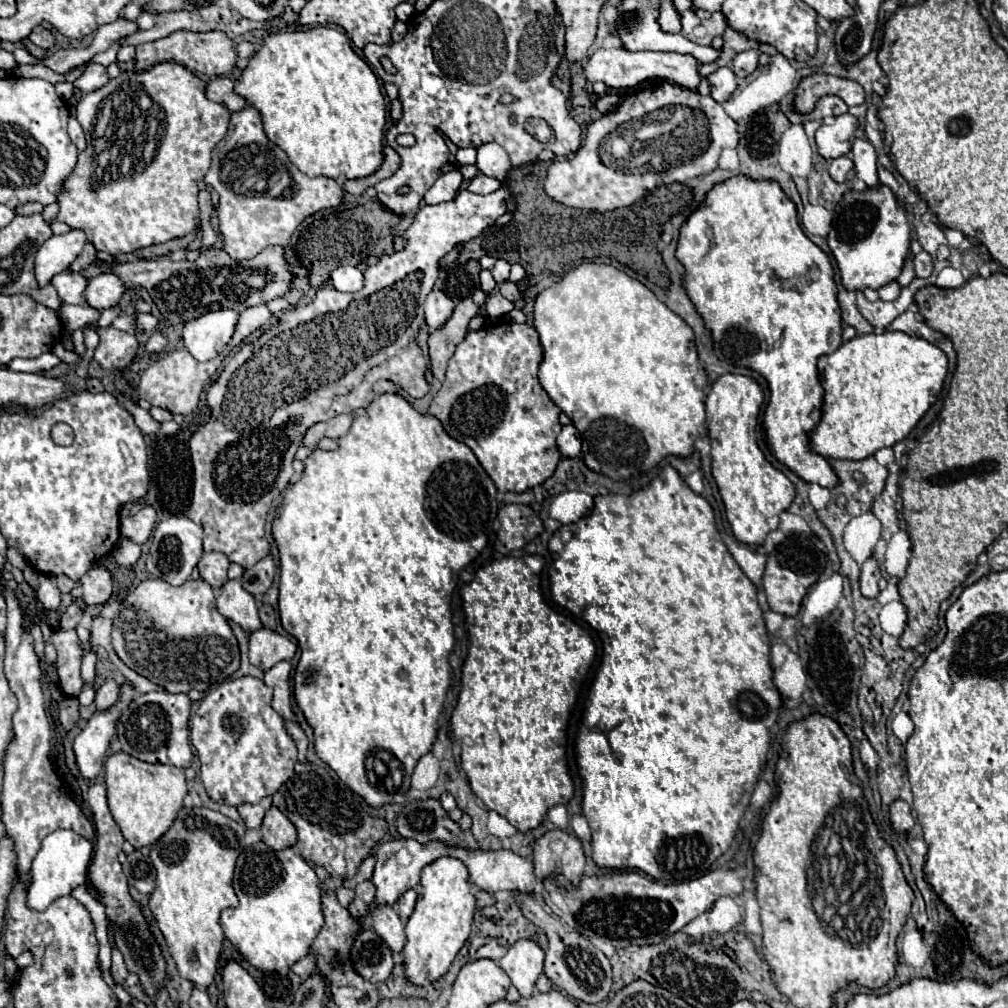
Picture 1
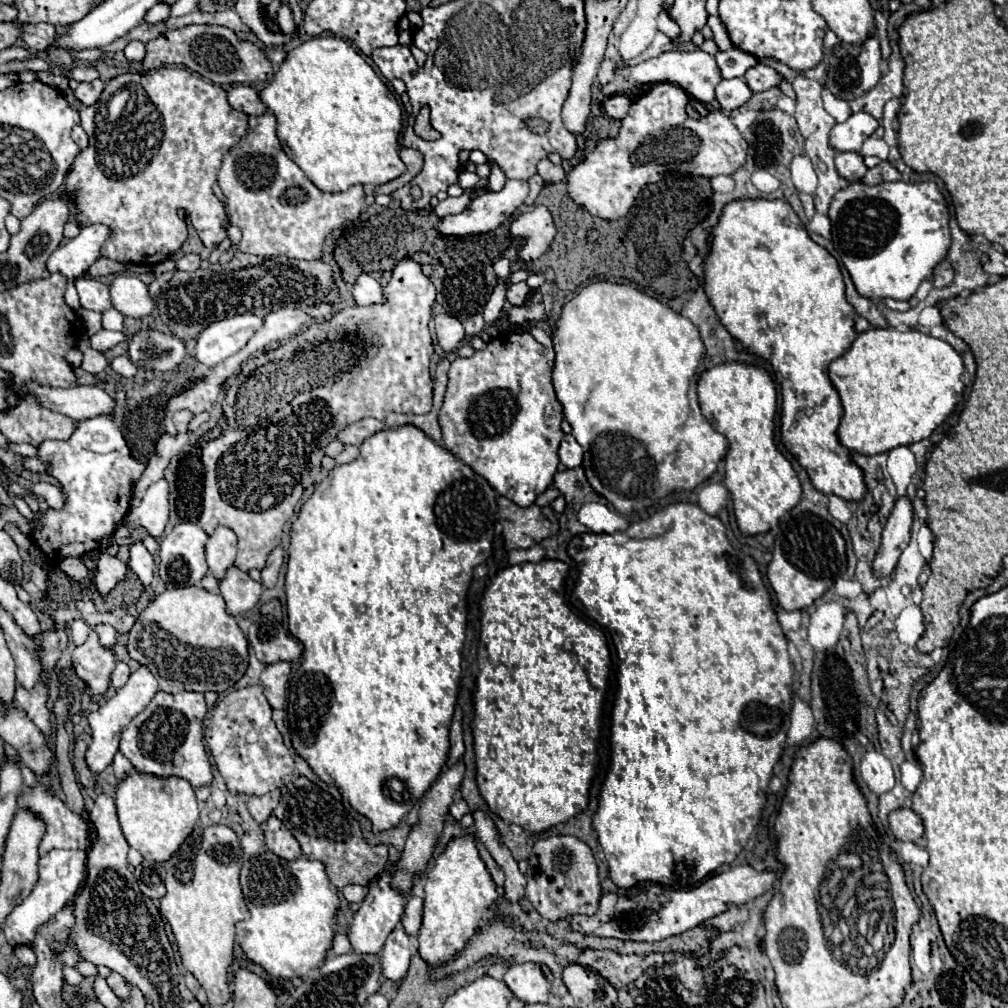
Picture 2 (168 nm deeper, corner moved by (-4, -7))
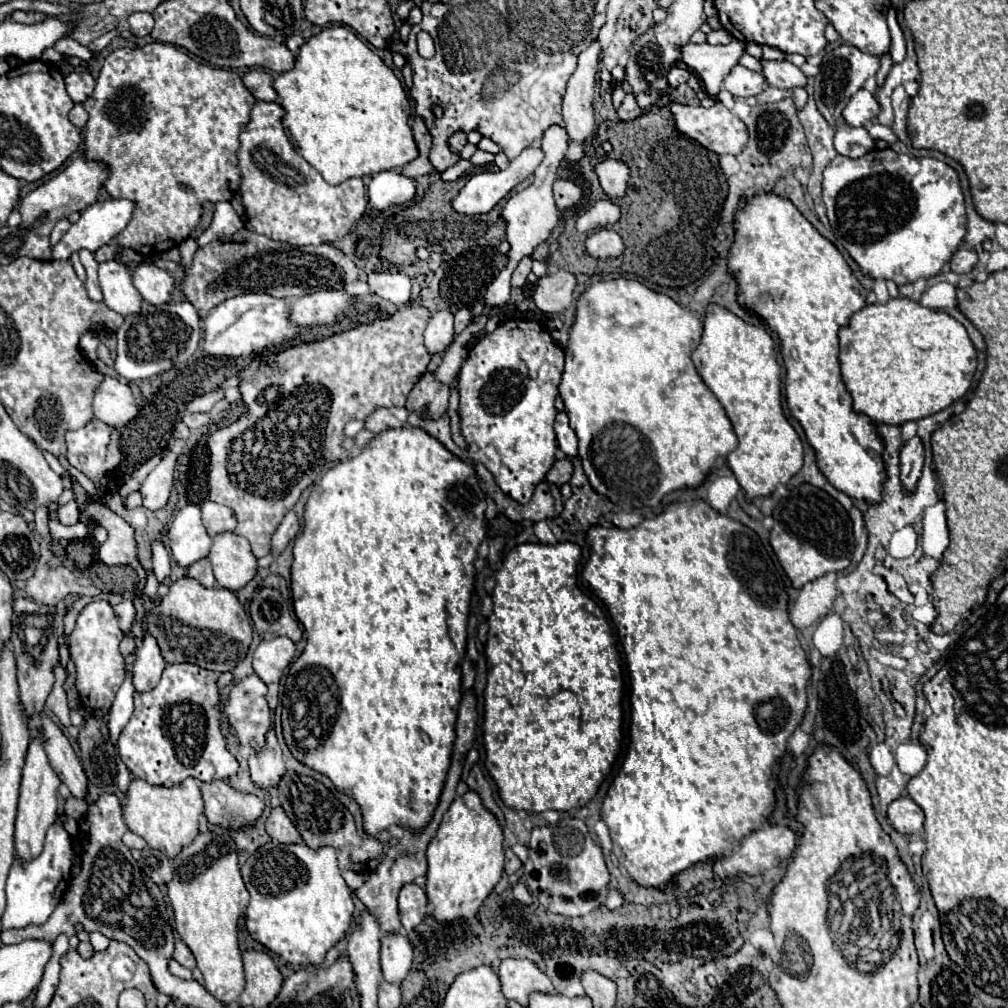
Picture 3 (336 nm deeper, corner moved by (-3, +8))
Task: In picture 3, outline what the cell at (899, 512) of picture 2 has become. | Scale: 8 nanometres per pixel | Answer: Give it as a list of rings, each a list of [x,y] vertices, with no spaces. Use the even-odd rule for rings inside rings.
[[[915,435],[901,449],[901,481],[907,491],[913,491],[923,469],[923,443],[921,437]]]

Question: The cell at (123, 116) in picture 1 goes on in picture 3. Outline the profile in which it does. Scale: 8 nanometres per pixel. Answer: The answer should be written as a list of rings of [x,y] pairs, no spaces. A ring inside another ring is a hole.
[[[155,41],[139,49],[115,49],[107,55],[93,95],[83,103],[89,113],[85,125],[85,157],[103,161],[109,167],[109,179],[103,187],[111,197],[131,197],[137,203],[133,219],[115,237],[121,247],[129,247],[141,255],[169,251],[183,243],[197,227],[205,201],[219,203],[233,199],[241,185],[237,167],[239,135],[249,123],[253,105],[255,97],[235,71],[201,65],[173,45]]]

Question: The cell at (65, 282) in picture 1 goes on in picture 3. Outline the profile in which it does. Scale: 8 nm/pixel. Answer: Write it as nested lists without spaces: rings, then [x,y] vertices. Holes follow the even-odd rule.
[[[105,261],[99,265],[99,285],[103,291],[103,301],[109,309],[119,315],[135,315],[145,303],[141,293],[131,281],[131,271],[119,261]]]

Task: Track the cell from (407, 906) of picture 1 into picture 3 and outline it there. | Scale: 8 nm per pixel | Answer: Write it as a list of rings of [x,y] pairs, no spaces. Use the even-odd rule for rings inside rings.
[[[415,883],[403,885],[403,889],[399,893],[401,925],[407,931],[411,931],[423,921],[425,915],[427,915],[427,895],[425,895],[425,891]]]

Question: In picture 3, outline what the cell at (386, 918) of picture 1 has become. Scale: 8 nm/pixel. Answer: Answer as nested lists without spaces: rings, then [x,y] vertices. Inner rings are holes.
[[[393,933],[381,937],[381,971],[385,981],[401,983],[413,963],[413,949],[407,937]]]

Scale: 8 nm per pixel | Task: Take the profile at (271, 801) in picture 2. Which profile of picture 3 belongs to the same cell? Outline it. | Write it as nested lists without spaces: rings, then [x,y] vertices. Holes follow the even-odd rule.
[[[273,727],[267,731],[265,745],[261,749],[251,747],[249,769],[251,769],[251,779],[261,787],[275,785],[281,779],[281,773],[285,771],[285,763]]]

